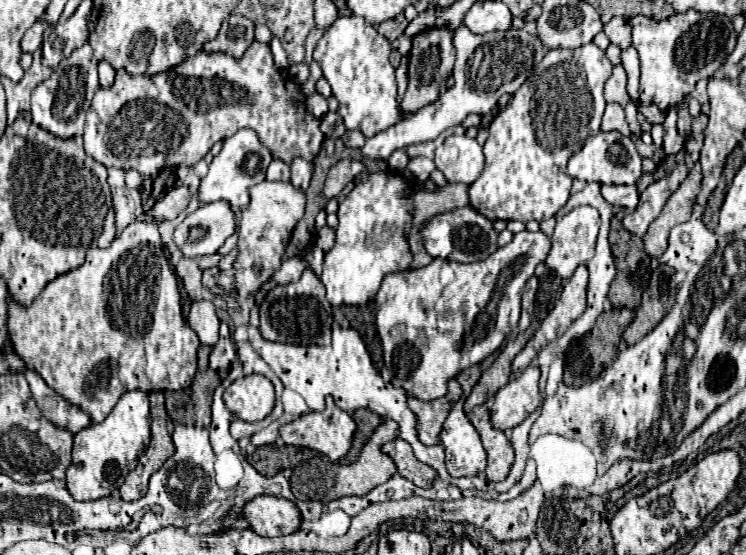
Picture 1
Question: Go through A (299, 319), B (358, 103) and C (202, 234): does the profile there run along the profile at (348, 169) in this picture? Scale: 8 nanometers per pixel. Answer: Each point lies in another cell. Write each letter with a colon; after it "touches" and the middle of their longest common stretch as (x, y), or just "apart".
A: touches (325, 293)
B: apart
C: apart

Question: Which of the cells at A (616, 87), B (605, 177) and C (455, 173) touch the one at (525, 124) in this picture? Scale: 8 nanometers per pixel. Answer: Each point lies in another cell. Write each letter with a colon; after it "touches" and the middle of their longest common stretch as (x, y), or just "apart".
A: touches (604, 83)
B: touches (578, 151)
C: touches (483, 168)

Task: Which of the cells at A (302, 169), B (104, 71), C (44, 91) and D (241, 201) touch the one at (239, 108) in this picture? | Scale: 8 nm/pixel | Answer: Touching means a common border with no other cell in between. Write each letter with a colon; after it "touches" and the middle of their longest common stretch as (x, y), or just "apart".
A: touches (300, 157)
B: touches (112, 83)
C: touches (87, 111)
D: touches (257, 137)

